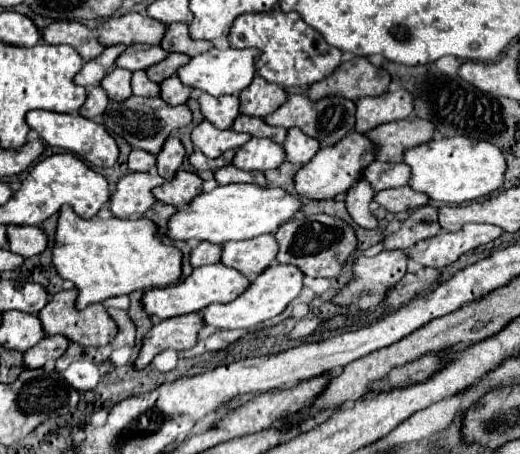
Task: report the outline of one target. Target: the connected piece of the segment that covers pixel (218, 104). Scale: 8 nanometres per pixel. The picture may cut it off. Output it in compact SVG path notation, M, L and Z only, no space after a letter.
M201 94L199 104L201 104L201 112L203 112L205 120L209 120L211 124L215 124L221 130L231 128L235 118L239 116L239 98L237 96L217 96L215 98L209 94Z

